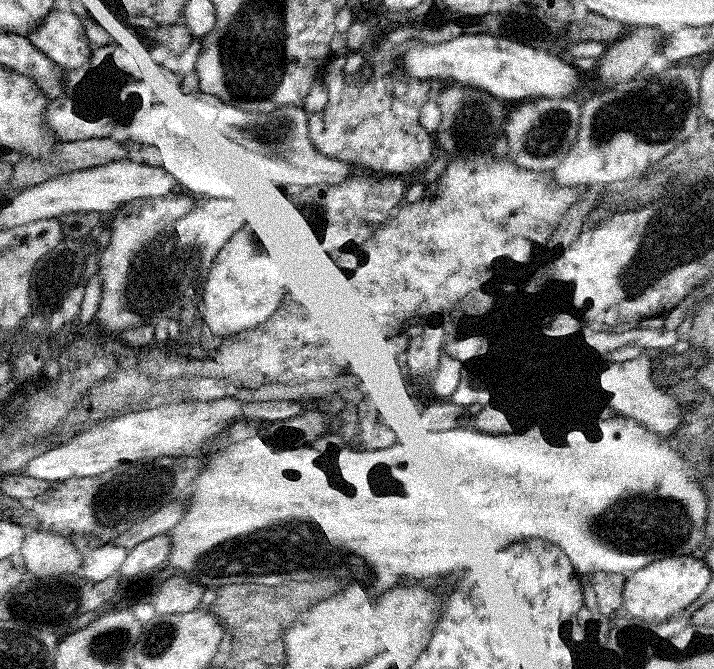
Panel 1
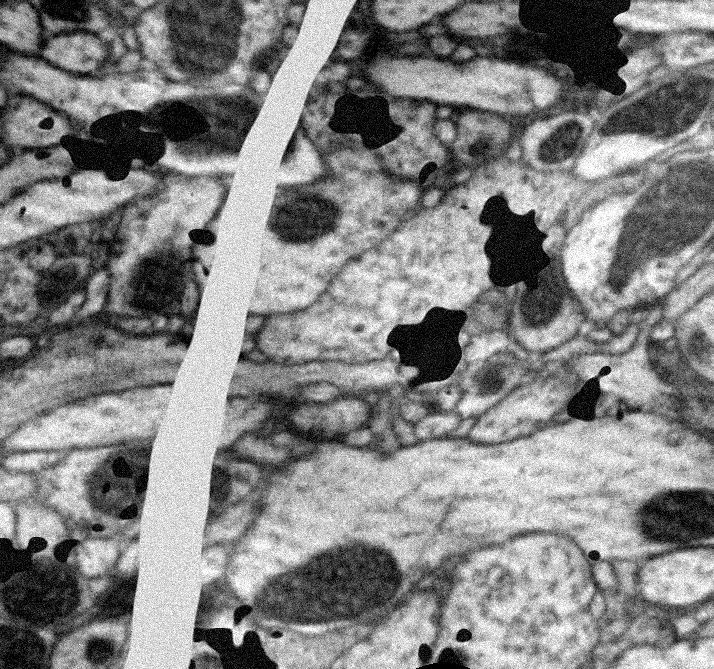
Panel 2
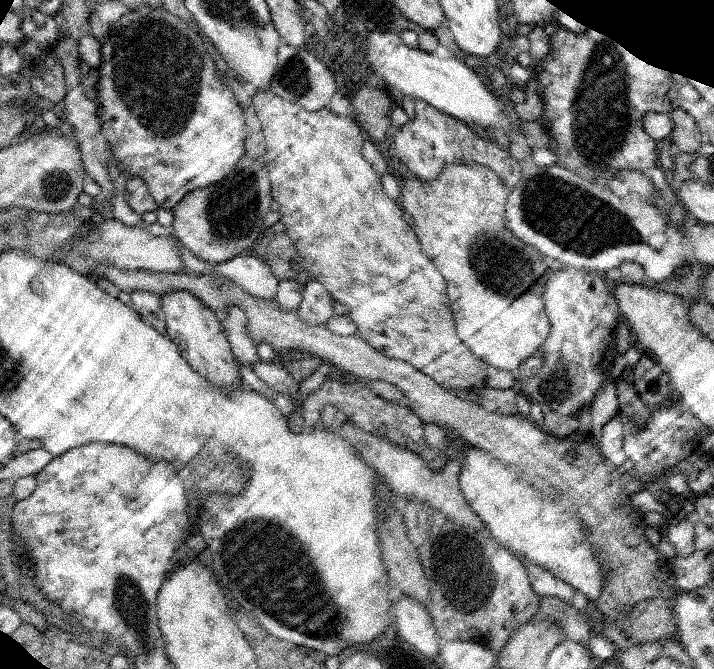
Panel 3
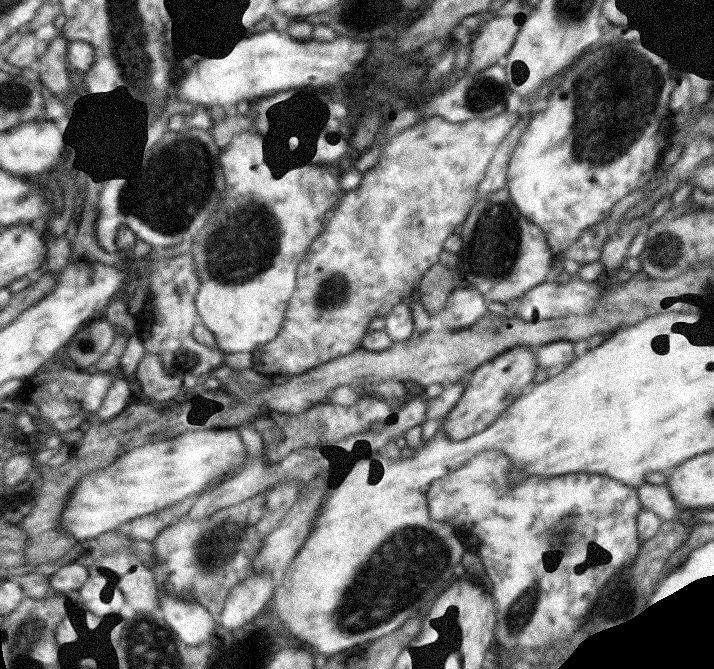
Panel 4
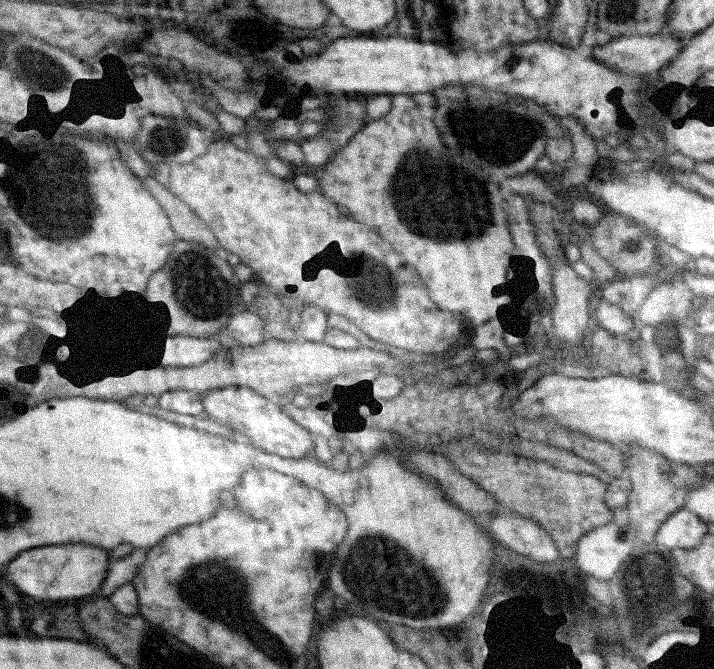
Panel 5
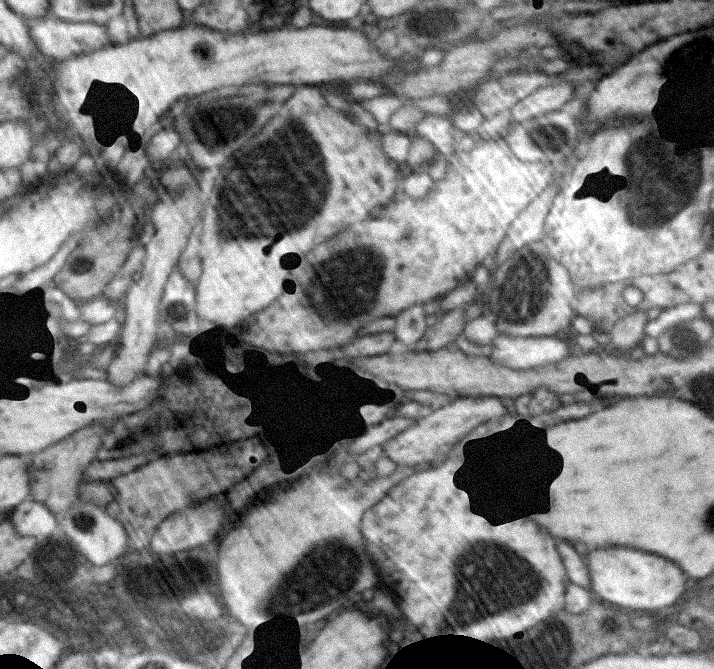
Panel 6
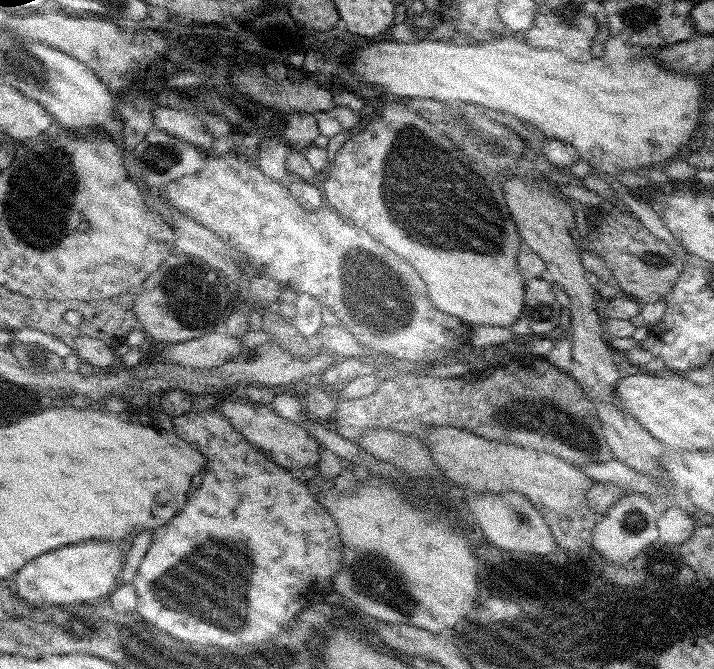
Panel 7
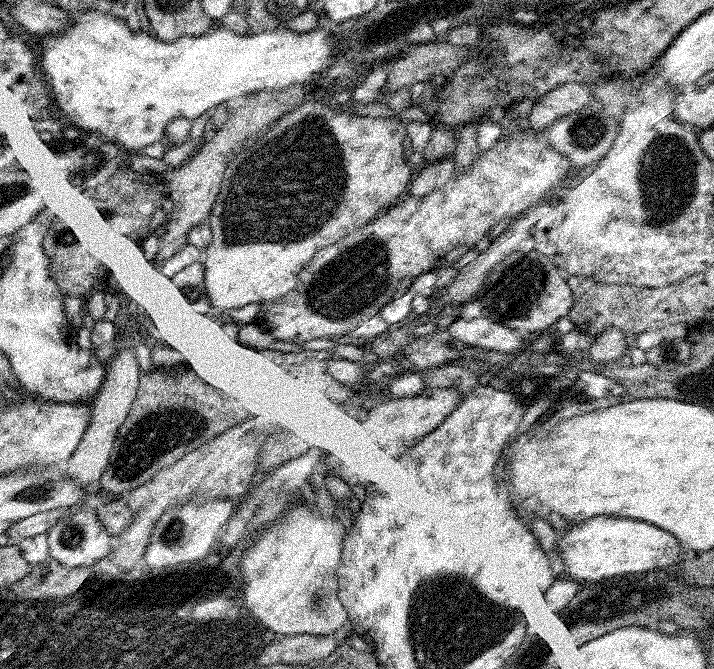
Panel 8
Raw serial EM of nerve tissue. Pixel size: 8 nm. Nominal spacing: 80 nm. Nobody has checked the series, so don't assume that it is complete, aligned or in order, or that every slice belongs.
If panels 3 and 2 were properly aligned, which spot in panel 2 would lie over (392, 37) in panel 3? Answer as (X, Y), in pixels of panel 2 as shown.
(483, 62)

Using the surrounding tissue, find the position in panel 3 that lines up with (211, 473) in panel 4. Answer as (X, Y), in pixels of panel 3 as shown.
(492, 504)

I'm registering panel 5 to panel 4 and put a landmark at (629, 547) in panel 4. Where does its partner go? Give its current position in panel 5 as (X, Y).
(145, 619)

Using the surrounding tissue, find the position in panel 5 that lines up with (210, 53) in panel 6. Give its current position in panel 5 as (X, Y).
(511, 64)

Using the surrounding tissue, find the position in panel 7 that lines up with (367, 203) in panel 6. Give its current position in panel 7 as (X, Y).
(352, 209)

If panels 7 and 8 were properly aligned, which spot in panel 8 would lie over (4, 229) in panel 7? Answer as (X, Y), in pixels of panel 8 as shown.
(698, 216)

